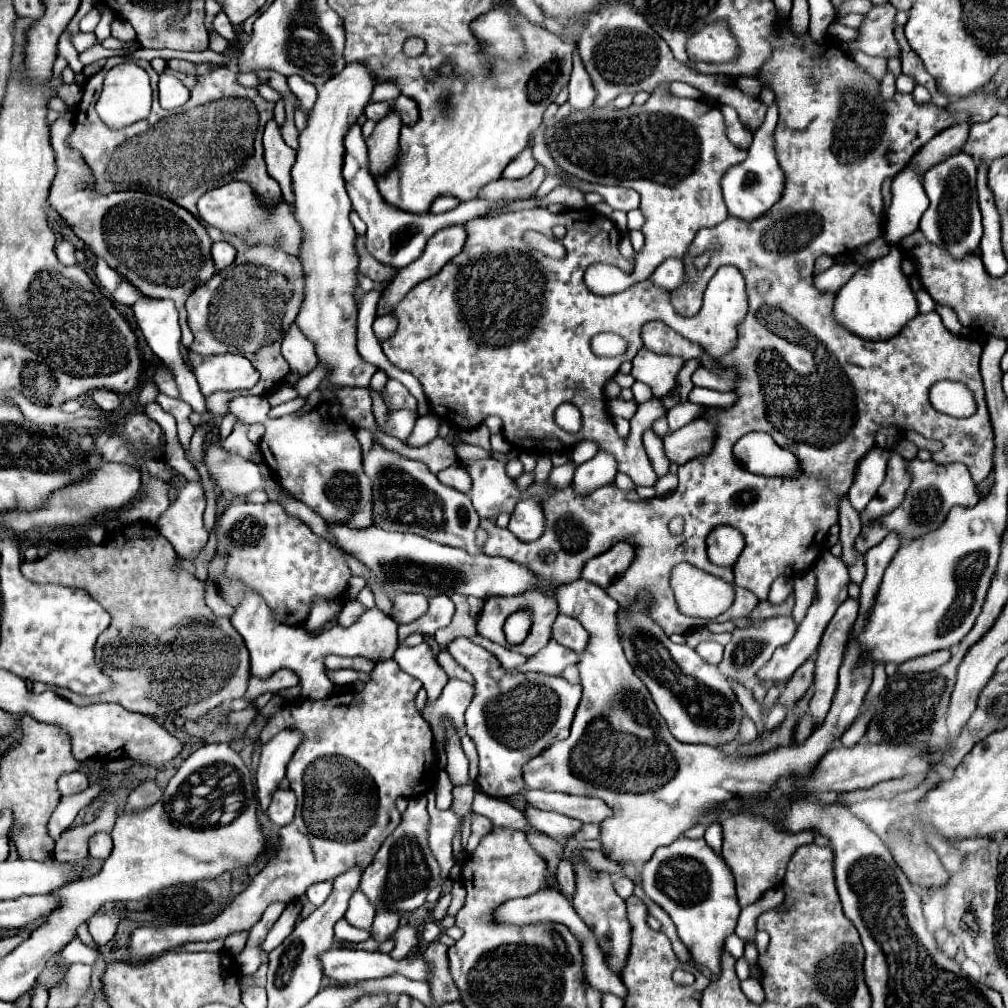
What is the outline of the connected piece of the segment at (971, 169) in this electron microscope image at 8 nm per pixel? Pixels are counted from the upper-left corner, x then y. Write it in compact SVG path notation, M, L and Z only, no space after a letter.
M961 151L933 165L923 177L923 187L931 199L931 205L923 213L919 229L931 243L949 249L953 257L965 257L967 253L975 253L983 235L981 211L975 189L975 167L975 159L967 157L967 153Z

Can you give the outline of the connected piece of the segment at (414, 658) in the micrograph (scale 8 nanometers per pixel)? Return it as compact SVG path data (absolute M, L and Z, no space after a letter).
M427 641L419 643L415 647L401 645L395 651L393 659L399 663L399 667L405 673L413 675L415 679L419 679L423 683L429 699L433 699L433 701L441 695L441 689L449 681L449 677L443 673L443 669L435 661L435 655L433 655L433 651L431 651Z

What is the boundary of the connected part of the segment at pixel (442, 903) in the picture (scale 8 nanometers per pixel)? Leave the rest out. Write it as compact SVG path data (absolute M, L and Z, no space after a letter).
M443 895L439 901L437 901L437 905L435 905L435 909L433 909L433 919L437 921L437 923L441 923L443 921L443 917L445 917L445 913L447 913L447 907L449 907L449 903L451 903L451 895Z

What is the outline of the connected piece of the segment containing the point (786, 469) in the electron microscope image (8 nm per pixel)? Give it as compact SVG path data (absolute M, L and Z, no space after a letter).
M747 433L733 447L735 459L751 473L765 477L797 477L799 461L797 457L775 445L767 433Z

